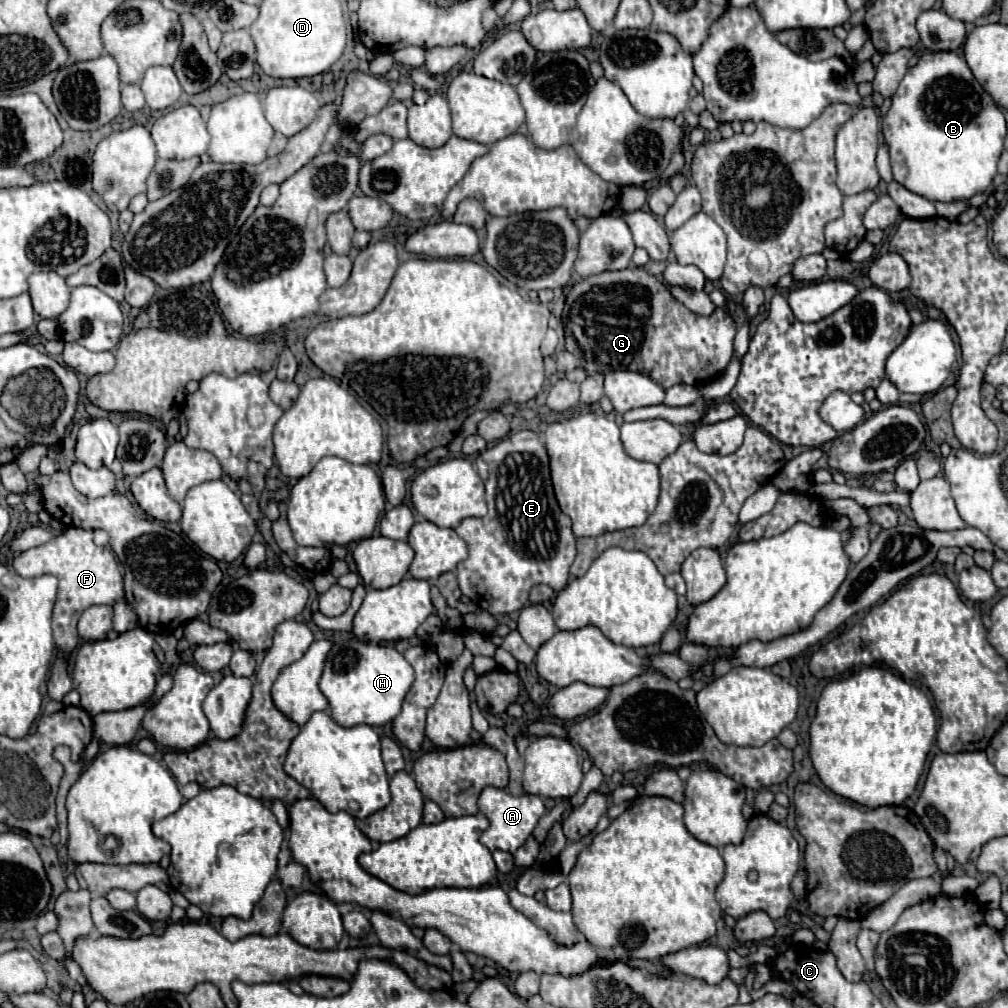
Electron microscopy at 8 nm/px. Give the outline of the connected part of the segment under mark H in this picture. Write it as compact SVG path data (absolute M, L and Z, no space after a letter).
M327 632L327 638L333 642L333 648L327 656L319 688L329 700L333 720L345 728L357 724L383 726L391 722L399 714L403 698L413 684L415 674L411 664L393 644L363 642L347 632Z

